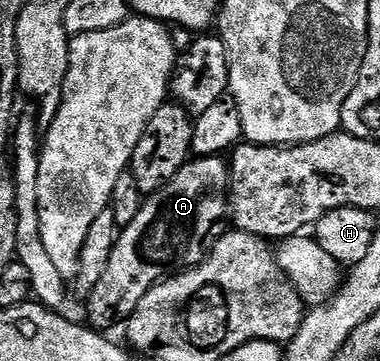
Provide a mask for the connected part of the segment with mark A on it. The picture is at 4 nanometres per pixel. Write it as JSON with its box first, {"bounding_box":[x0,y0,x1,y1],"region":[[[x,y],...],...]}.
{"bounding_box":[85,155,230,332],"region":[[[216,155],[194,157],[186,162],[160,189],[143,202],[132,225],[121,228],[108,269],[100,277],[100,285],[85,300],[89,326],[109,332],[109,327],[130,318],[140,305],[144,293],[171,275],[200,265],[206,260],[214,242],[224,234],[222,222],[228,219],[230,169],[225,158]]]}

